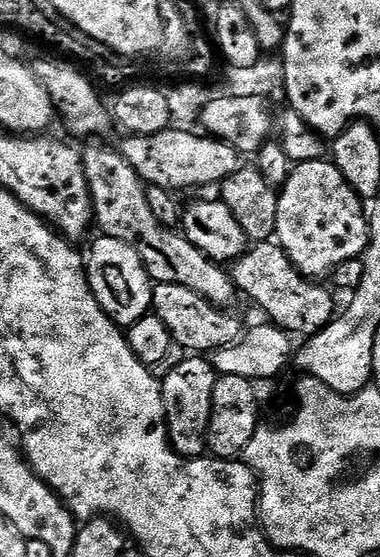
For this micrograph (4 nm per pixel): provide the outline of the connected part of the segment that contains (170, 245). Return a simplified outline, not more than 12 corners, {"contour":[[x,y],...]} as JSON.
{"contour":[[115,146],[82,162],[99,234],[126,241],[153,284],[231,308],[231,274],[150,209]]}

